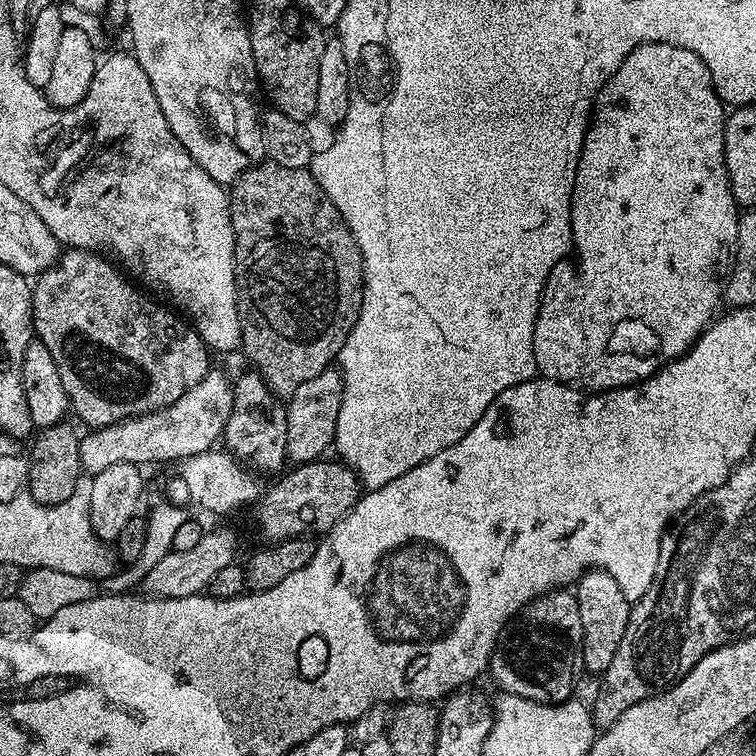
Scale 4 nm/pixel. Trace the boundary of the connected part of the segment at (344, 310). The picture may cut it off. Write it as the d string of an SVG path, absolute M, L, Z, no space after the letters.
M269 159L252 165L231 185L228 209L232 219L232 229L236 235L236 293L238 294L238 318L242 326L240 348L245 358L252 363L249 365L266 382L268 389L276 396L287 398L294 394L294 390L298 390L298 386L302 386L302 382L314 378L314 374L322 374L322 370L328 368L339 357L350 330L354 330L354 322L358 322L364 297L362 250L354 234L346 226L342 214L338 214L334 202L328 200L328 196L320 189L308 168L278 166Z

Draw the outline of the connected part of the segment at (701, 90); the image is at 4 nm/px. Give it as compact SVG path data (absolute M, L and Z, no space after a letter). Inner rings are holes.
M654 42L638 46L596 93L594 111L590 117L588 133L584 135L584 149L576 167L572 187L572 247L574 257L576 256L576 272L568 262L554 266L544 287L545 299L540 301L541 309L534 322L534 358L536 371L541 377L579 386L593 394L639 384L641 380L650 379L671 360L684 355L704 332L706 322L717 315L716 307L721 307L724 285L732 271L732 259L736 256L740 221L740 212L730 190L724 161L725 119L726 105L712 86L706 62L702 62L702 58L694 54L694 50L686 50L673 44Z

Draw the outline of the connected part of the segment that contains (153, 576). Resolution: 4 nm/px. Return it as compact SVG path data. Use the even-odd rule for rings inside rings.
M216 528L213 532L212 529L205 531L202 542L195 544L191 550L171 551L166 554L166 558L153 559L148 573L144 576L143 591L157 600L199 596L208 589L210 582L214 582L215 576L236 559L236 536L230 529Z

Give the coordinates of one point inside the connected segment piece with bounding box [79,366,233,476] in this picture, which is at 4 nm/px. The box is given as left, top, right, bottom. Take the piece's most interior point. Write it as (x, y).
(190, 426)

